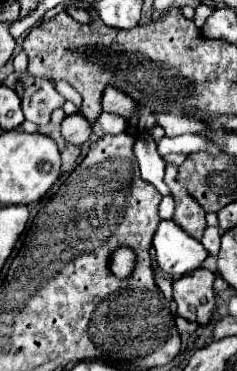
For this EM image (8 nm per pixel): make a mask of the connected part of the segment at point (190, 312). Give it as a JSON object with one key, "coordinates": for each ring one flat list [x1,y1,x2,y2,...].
{"coordinates":[[206,268,188,274,174,282,174,300,178,304,178,316,206,326,216,308,214,274]]}

